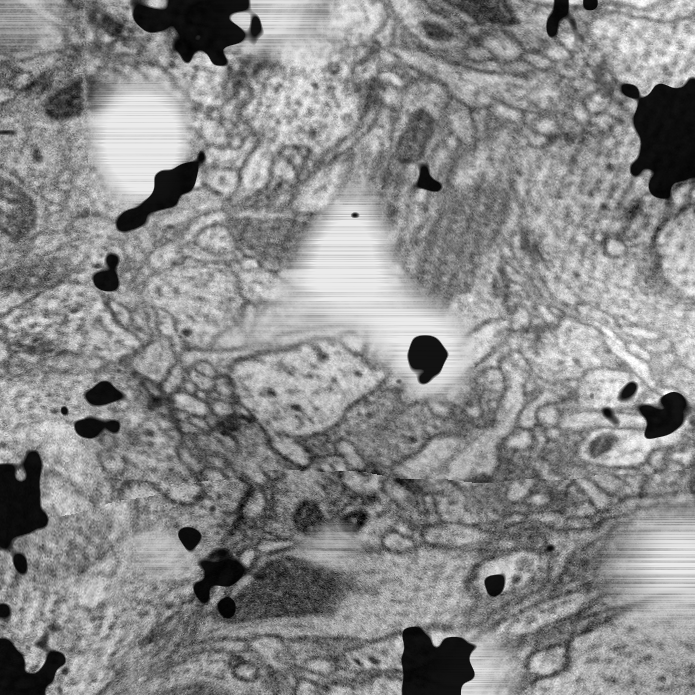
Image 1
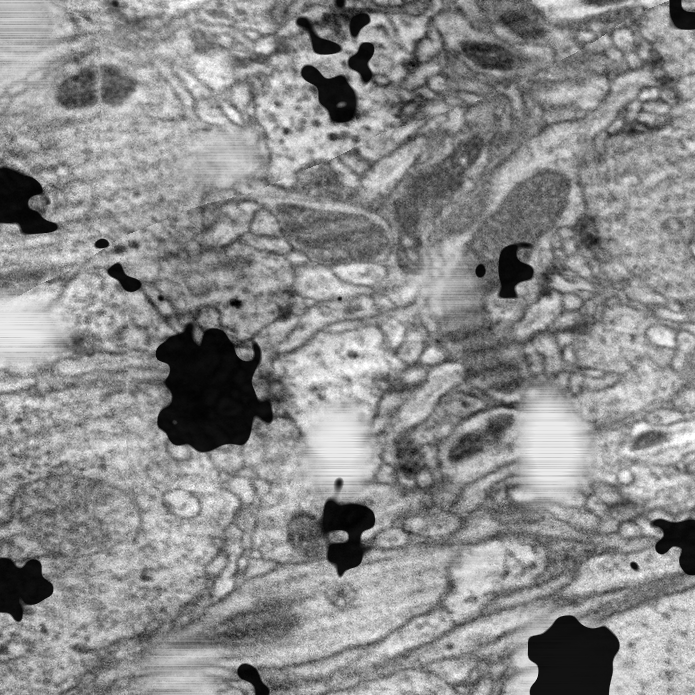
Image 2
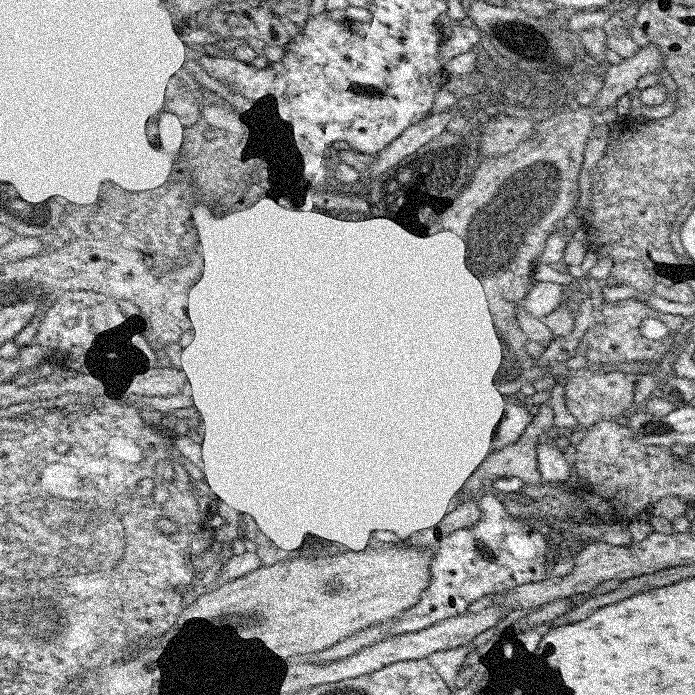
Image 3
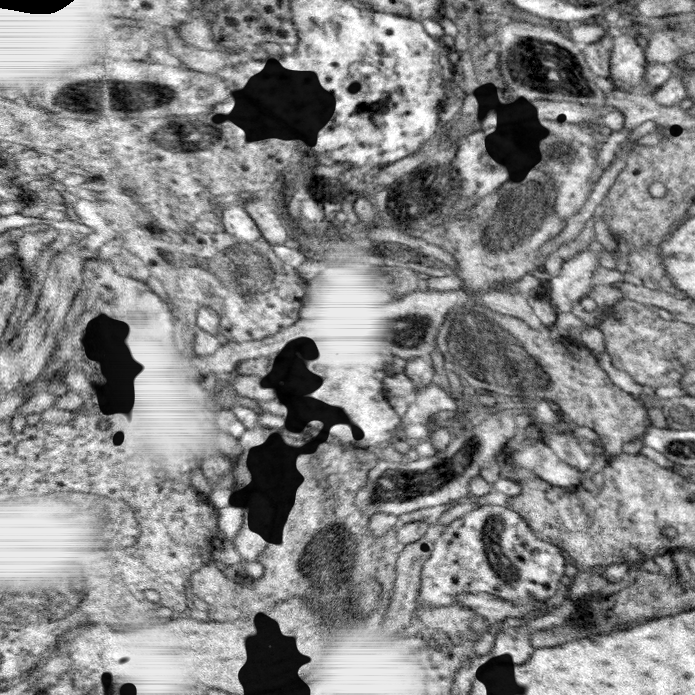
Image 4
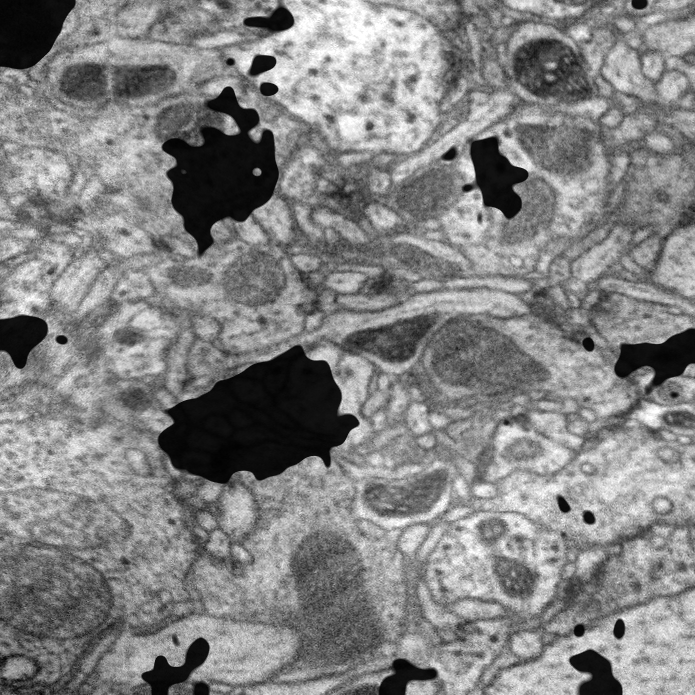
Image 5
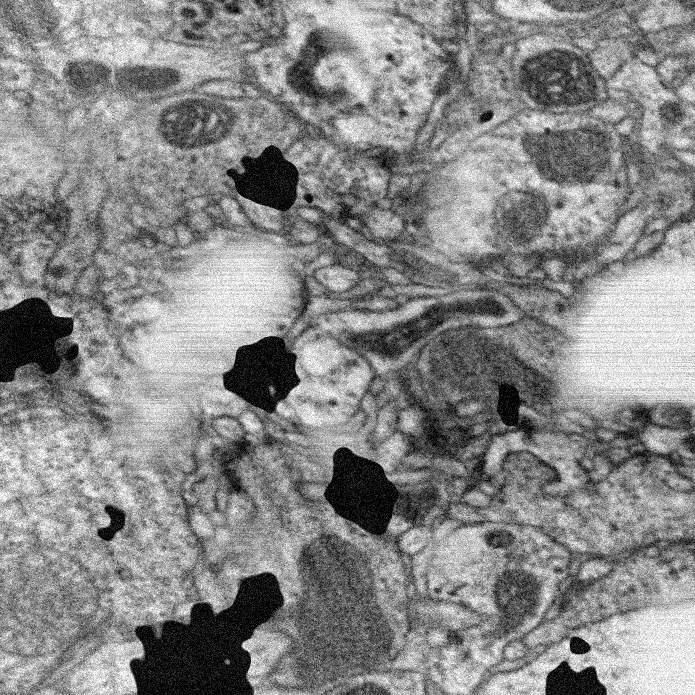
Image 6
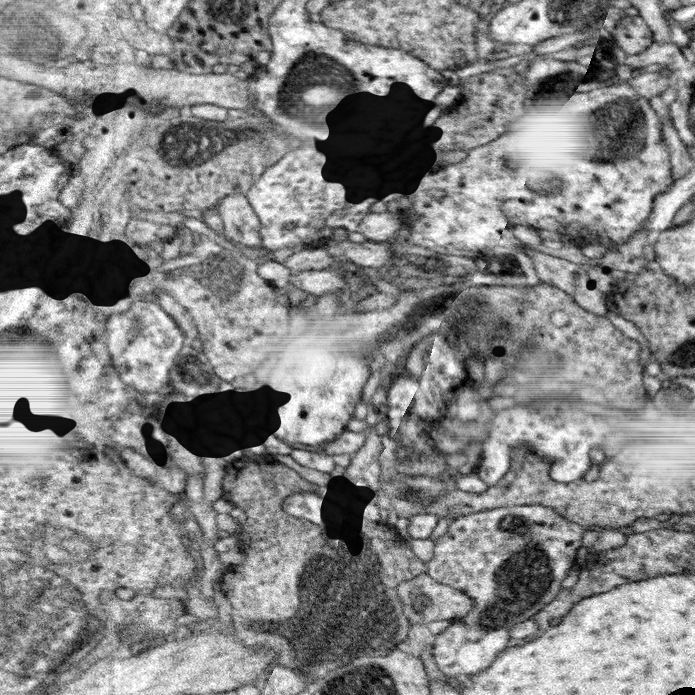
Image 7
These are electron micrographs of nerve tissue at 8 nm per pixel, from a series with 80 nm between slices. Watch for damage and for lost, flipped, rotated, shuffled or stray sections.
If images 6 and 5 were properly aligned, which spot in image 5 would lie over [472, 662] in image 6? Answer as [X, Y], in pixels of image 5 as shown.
[479, 654]

